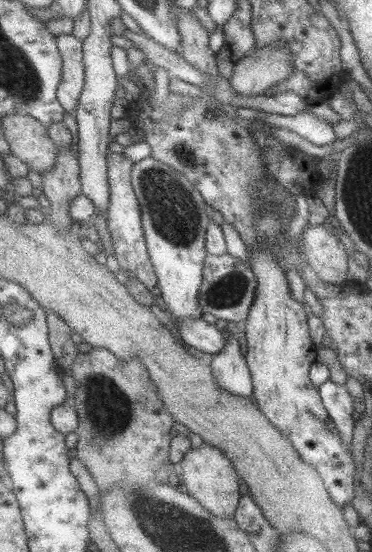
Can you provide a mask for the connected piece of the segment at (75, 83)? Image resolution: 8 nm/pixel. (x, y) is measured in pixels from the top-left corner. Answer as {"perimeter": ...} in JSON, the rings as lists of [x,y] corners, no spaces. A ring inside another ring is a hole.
{"perimeter":[[[73,34],[56,36],[56,44],[62,55],[62,76],[56,96],[59,103],[72,115],[76,112],[85,75],[83,40]]]}

